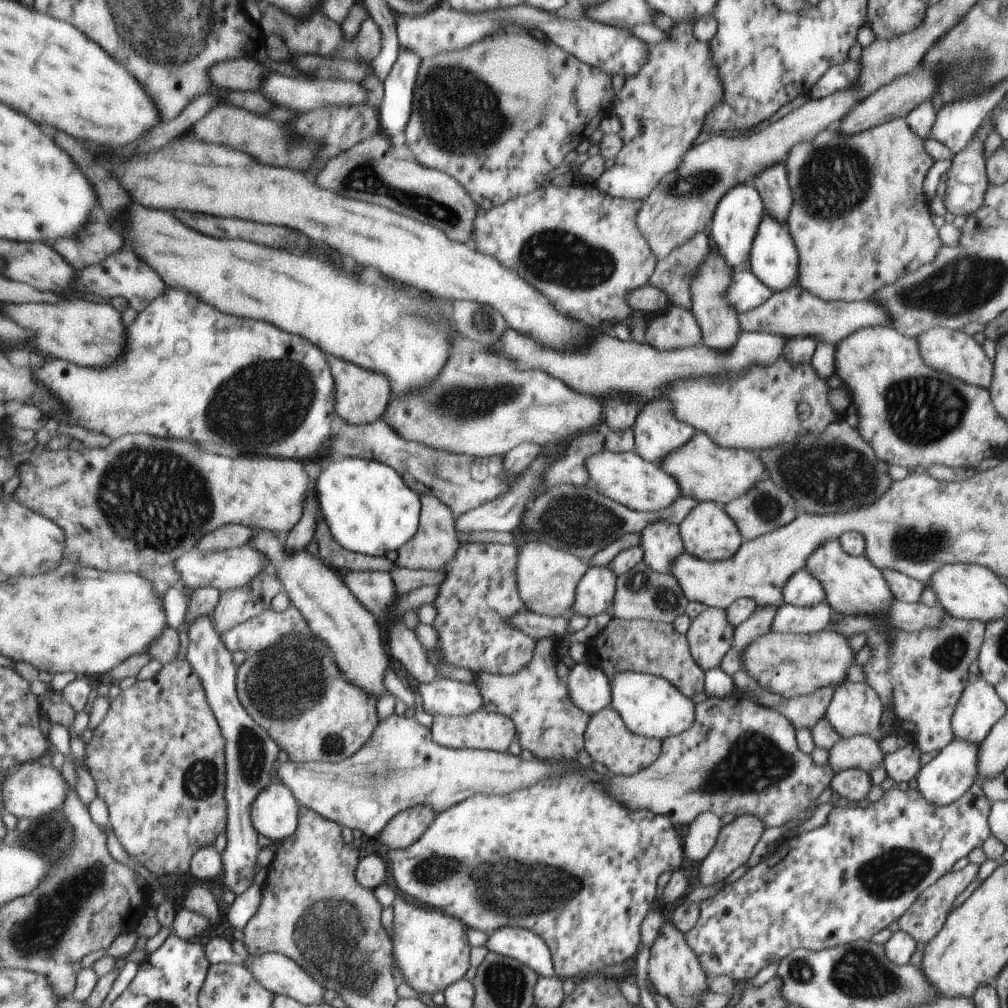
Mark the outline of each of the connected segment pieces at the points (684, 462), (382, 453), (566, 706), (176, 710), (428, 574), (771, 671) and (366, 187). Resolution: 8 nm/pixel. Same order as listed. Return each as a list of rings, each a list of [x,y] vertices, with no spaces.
[[[697,431],[692,440],[682,448],[661,458],[658,465],[677,479],[682,496],[698,502],[712,501],[720,506],[741,497],[757,480],[764,479],[767,474],[758,452],[723,447],[702,431]]]
[[[382,418],[361,425],[347,422],[336,432],[333,442],[330,444],[325,448],[327,454],[342,452],[348,457],[376,459],[378,462],[393,467],[419,496],[433,494],[446,503],[446,506],[449,506],[456,515],[456,519],[459,519],[461,514],[466,511],[475,509],[504,494],[518,476],[505,474],[503,470],[504,456],[474,458],[410,442],[403,439]]]
[[[542,639],[538,642],[535,656],[524,669],[513,675],[490,675],[480,673],[474,676],[483,696],[483,710],[506,715],[516,724],[518,742],[522,750],[532,752],[543,761],[575,763],[581,752],[582,736],[590,716],[577,707],[564,682],[556,676],[554,664],[554,640]]]
[[[176,660],[164,666],[153,678],[138,681],[112,700],[106,719],[94,730],[94,737],[87,745],[85,764],[89,767],[93,780],[98,784],[97,798],[103,798],[109,806],[112,830],[132,858],[138,860],[157,876],[166,874],[186,874],[193,868],[193,860],[205,847],[214,847],[218,838],[229,828],[229,802],[227,801],[227,738],[222,730],[217,714],[209,701],[205,682],[193,663]]]
[[[396,566],[389,573],[392,575],[398,597],[402,597],[417,588],[436,587],[442,580],[445,580],[445,572],[441,569],[409,569]]]
[[[826,628],[808,634],[777,633],[771,630],[745,646],[741,663],[766,692],[790,698],[812,694],[822,687],[834,685],[838,688],[847,680],[846,668],[854,664],[854,657],[848,639]]]
[[[382,131],[376,132],[374,136],[355,144],[354,148],[351,148],[348,152],[333,158],[316,182],[326,189],[362,199],[364,202],[376,202],[378,206],[388,207],[390,210],[438,227],[457,243],[465,243],[468,246],[475,244],[471,230],[478,206],[472,200],[472,197],[462,188],[462,185],[459,185],[446,173],[422,166],[417,160],[403,160],[393,156],[390,151],[390,138]]]

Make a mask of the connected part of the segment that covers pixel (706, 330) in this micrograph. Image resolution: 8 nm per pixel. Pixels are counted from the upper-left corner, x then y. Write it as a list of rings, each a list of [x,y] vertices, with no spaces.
[[[716,249],[710,250],[691,280],[691,311],[696,316],[703,334],[702,345],[727,353],[740,338],[741,325],[737,310],[727,299],[727,291],[733,282],[733,268]]]

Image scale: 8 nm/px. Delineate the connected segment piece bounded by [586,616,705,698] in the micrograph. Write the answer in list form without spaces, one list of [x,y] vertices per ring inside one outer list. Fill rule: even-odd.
[[[614,616],[598,636],[590,640],[586,646],[588,663],[600,667],[608,680],[616,671],[638,671],[665,678],[688,698],[705,690],[705,672],[692,658],[687,635],[677,633],[672,623],[646,619],[619,619]],[[603,644],[609,646],[609,660],[603,660],[598,653]],[[636,654],[638,654],[638,664],[632,666],[631,660]]]

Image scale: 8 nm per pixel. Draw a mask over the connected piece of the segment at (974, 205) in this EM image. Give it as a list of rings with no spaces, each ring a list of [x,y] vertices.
[[[990,114],[978,130],[977,134],[968,141],[964,150],[959,152],[953,158],[952,167],[948,172],[949,177],[943,203],[944,206],[946,206],[947,211],[952,212],[954,216],[968,216],[969,214],[974,213],[975,210],[978,210],[978,207],[982,204],[984,193],[989,185],[987,172],[985,171],[985,158],[983,156],[984,141],[987,133],[991,131],[994,130]]]

